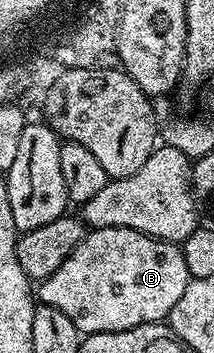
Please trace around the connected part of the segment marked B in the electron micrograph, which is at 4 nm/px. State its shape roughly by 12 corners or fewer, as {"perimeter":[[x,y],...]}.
{"perimeter":[[94,227],[44,306],[85,335],[168,320],[190,278],[178,244]]}

